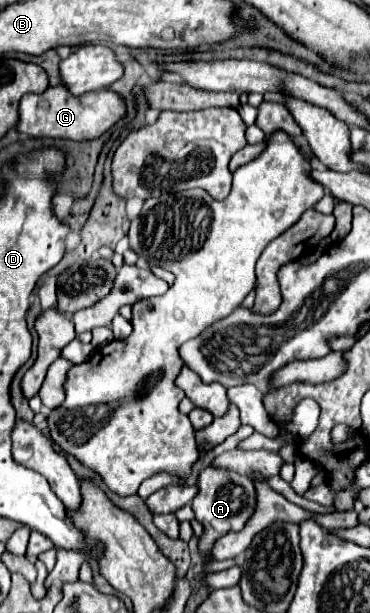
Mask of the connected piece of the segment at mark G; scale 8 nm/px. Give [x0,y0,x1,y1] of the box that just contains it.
[17,84,127,140]

